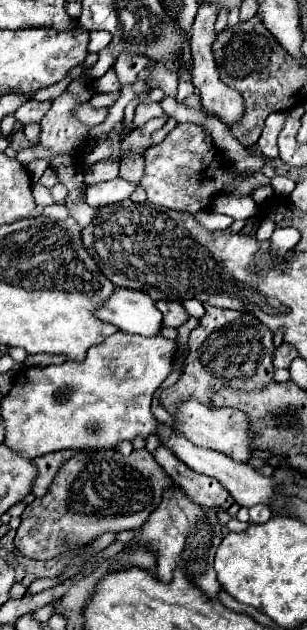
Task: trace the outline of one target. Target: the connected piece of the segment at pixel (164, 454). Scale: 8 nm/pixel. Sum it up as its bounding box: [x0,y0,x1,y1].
[153,444,239,516]

